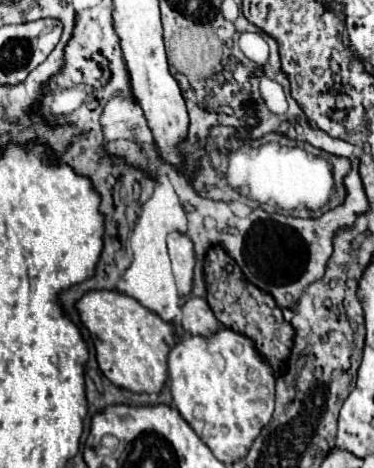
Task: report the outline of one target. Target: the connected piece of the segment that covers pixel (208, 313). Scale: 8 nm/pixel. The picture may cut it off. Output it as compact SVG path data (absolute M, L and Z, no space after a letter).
M188 297L182 305L182 327L186 333L210 335L218 329L218 319L204 297Z

